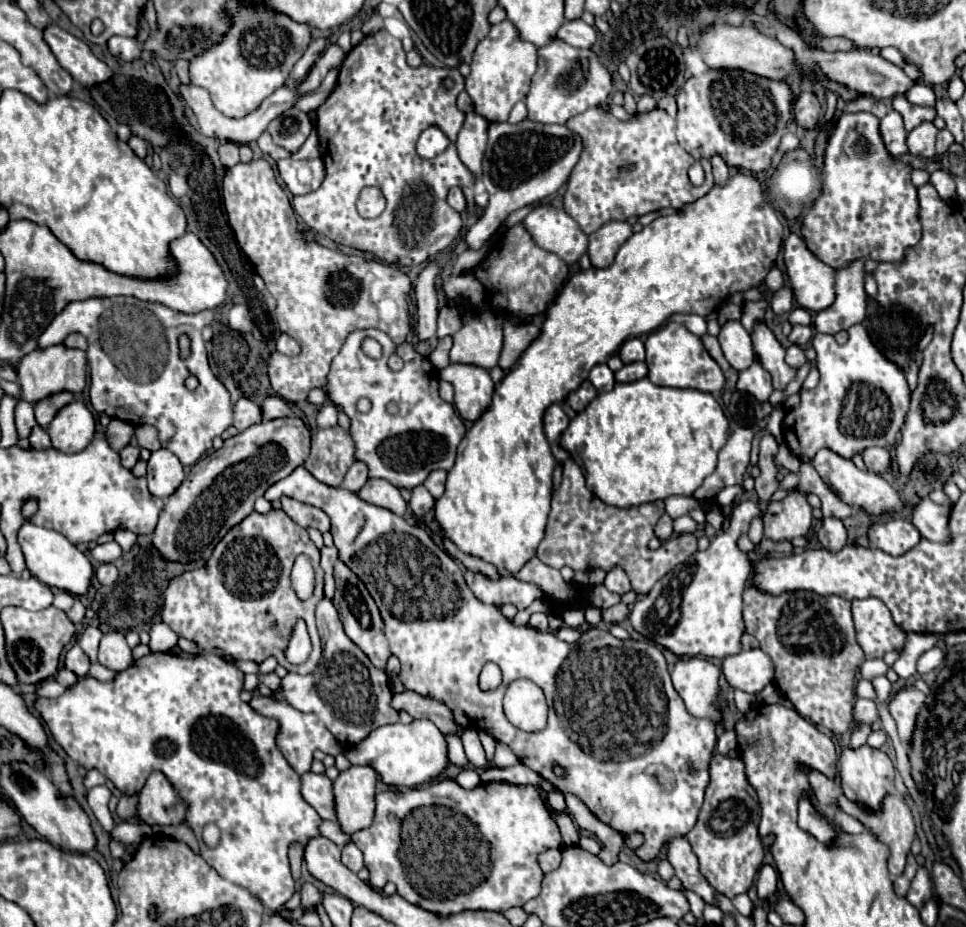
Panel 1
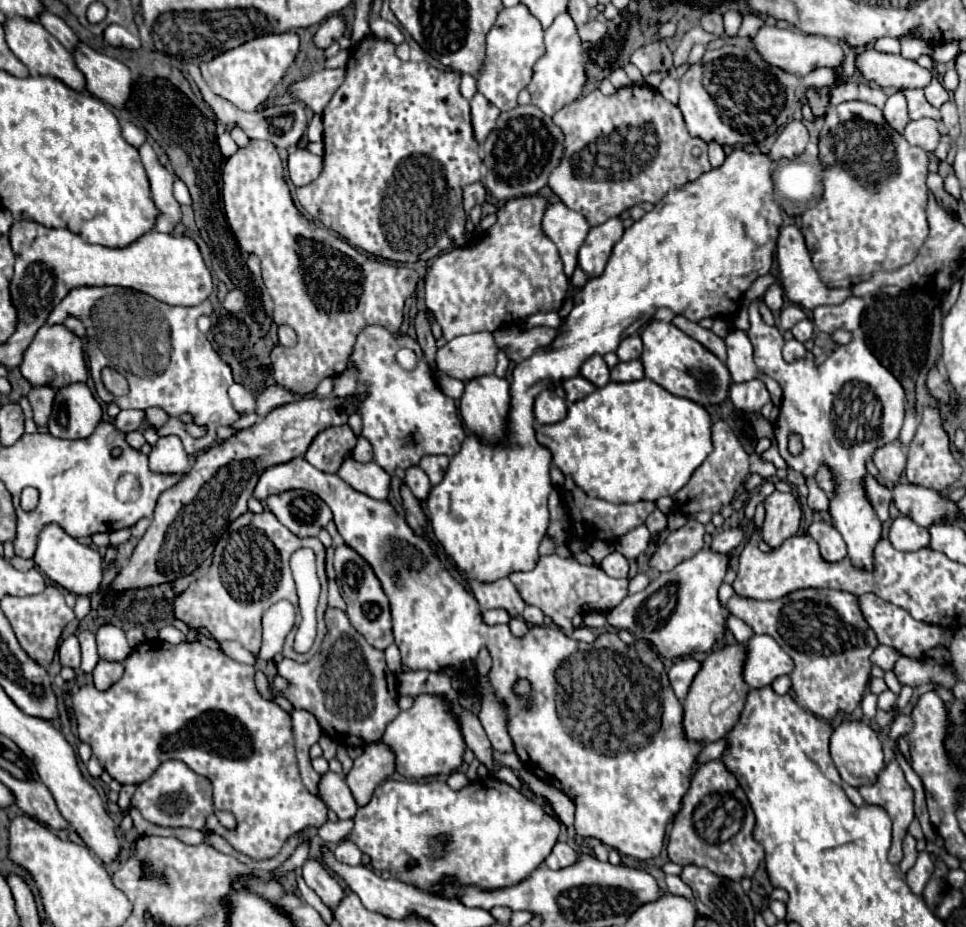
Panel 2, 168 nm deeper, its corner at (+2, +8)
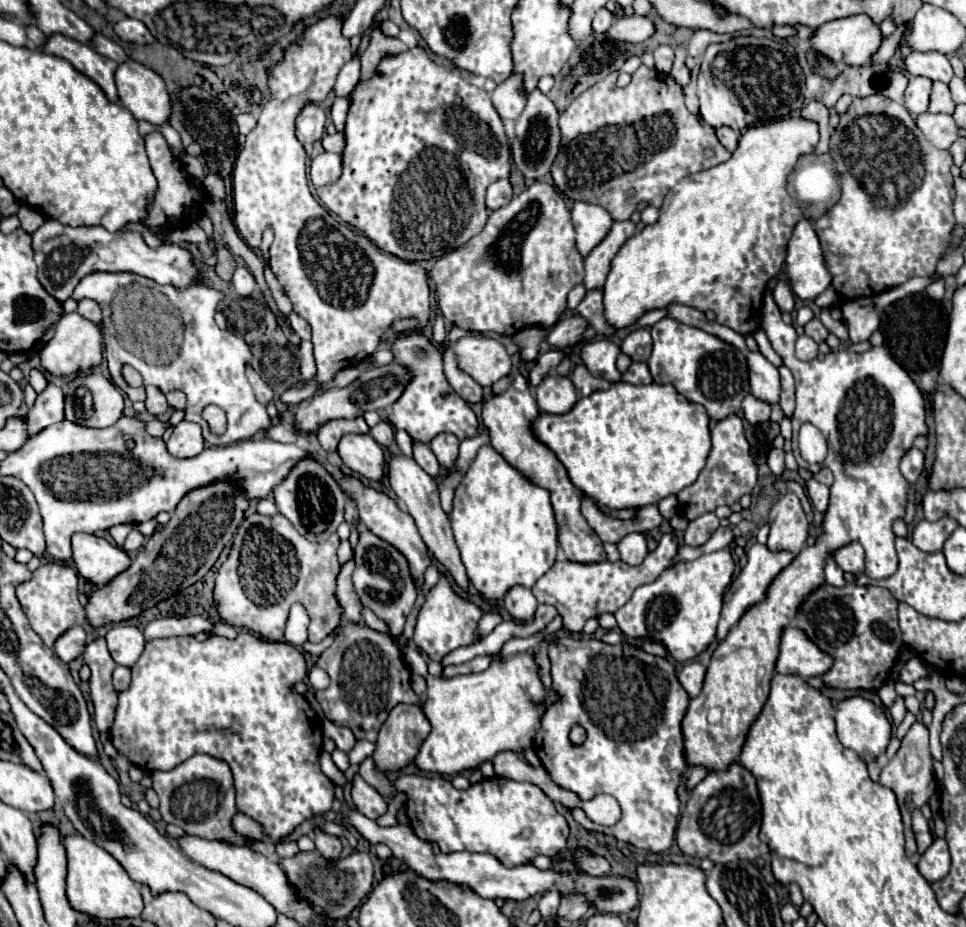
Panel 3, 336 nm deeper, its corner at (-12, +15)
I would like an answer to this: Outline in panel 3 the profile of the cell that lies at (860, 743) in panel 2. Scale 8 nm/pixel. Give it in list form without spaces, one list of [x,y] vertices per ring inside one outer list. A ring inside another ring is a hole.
[[[850,696],[850,698],[844,698],[842,702],[838,702],[836,712],[834,712],[834,722],[836,722],[838,740],[846,748],[852,748],[856,754],[860,754],[866,762],[872,762],[880,754],[884,754],[884,750],[890,742],[892,726],[888,722],[888,718],[884,716],[882,708],[862,696]]]

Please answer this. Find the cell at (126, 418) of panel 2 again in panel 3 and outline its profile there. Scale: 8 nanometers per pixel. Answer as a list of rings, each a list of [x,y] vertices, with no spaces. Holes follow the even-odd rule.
[[[148,386],[146,388],[146,408],[150,414],[154,416],[162,416],[166,410],[168,410],[168,402],[166,402],[166,396],[156,388],[156,386]]]

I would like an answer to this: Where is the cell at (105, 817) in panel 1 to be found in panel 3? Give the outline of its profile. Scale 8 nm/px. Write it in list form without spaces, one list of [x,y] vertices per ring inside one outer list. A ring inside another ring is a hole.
[[[104,638],[90,642],[84,648],[82,656],[92,670],[90,688],[92,688],[92,700],[96,710],[96,726],[100,732],[104,732],[108,726],[112,726],[114,710],[118,704],[118,692],[112,686],[112,672],[116,668],[116,662],[112,660]]]

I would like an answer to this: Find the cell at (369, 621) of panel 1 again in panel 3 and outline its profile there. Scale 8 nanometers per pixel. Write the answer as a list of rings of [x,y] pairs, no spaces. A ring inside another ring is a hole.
[[[368,528],[360,530],[360,542],[356,546],[356,570],[354,588],[366,608],[370,608],[380,620],[390,626],[392,634],[402,634],[406,616],[410,614],[416,600],[416,586],[410,574],[408,560],[386,540],[372,534]]]

